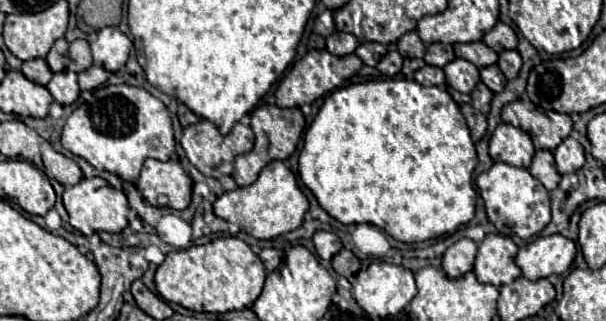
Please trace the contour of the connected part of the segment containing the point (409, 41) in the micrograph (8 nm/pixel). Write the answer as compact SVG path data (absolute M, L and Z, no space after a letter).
M410 31L408 35L402 35L398 39L398 53L402 57L422 57L424 55L424 43L420 41L416 31Z

